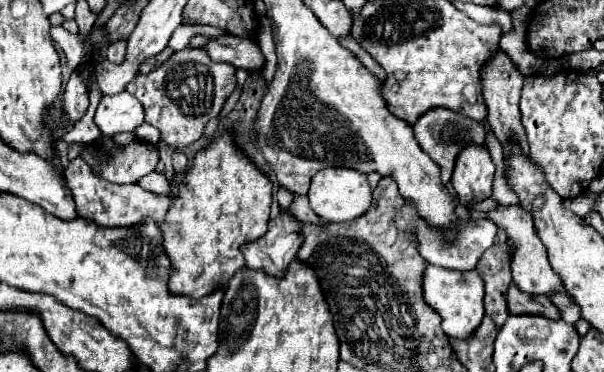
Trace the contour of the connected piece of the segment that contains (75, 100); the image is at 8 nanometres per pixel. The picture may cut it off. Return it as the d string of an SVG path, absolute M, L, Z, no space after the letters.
M77 71L73 72L63 92L63 101L65 101L65 115L67 121L77 121L83 117L83 113L89 107L89 97L87 97L87 89L81 81L81 77L77 75Z

